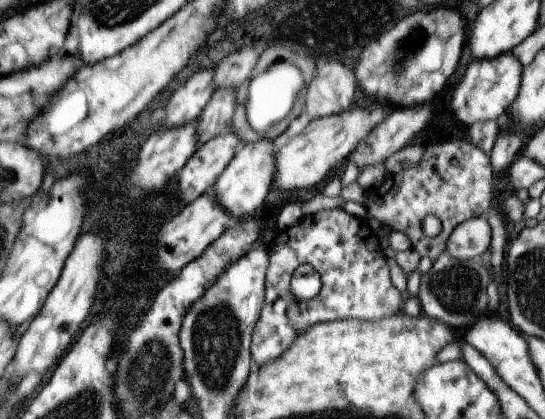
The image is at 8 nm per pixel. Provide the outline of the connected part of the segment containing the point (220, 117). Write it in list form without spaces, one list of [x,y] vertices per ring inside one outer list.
[[[217,88],[204,105],[195,122],[197,148],[213,136],[229,130],[230,118],[234,112],[236,100],[234,92],[228,88]]]

